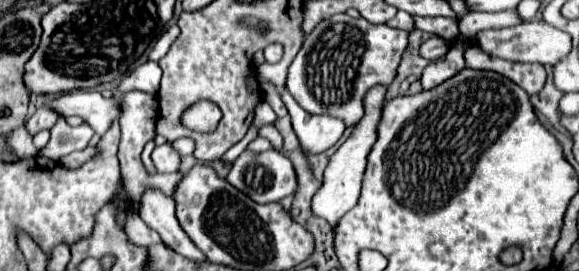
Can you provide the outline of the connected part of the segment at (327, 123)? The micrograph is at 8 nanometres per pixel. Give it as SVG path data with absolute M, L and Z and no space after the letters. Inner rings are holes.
M282 91L282 99L286 103L288 115L292 119L292 127L298 135L298 141L306 149L308 155L326 151L344 133L346 125L342 123L342 119L326 115L326 113L324 115L312 115L308 111L304 111L290 95L286 97L284 91Z

